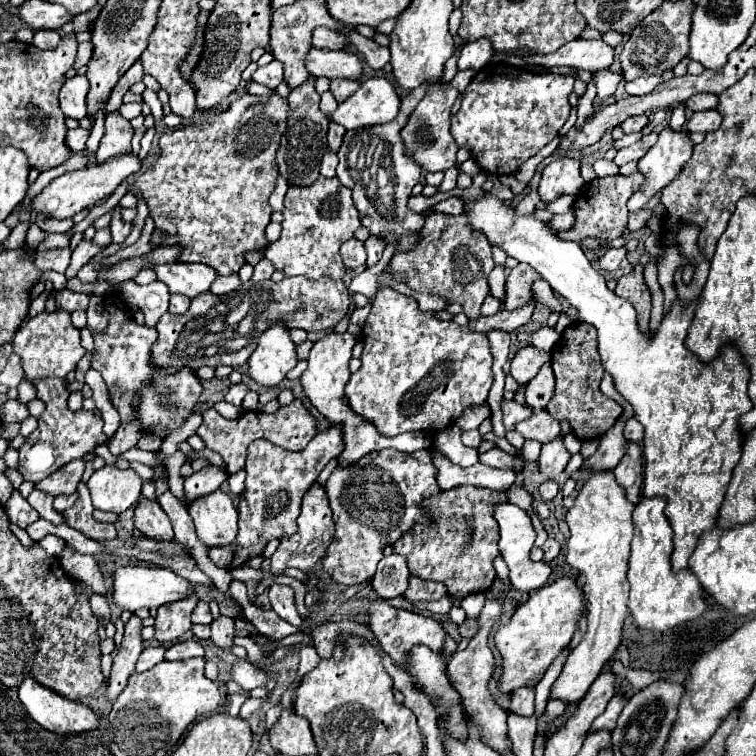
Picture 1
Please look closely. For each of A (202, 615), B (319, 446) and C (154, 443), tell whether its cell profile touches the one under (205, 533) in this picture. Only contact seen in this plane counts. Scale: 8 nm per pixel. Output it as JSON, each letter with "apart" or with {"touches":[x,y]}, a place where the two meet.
{"A":"apart","B":{"touches":[237,531]},"C":"apart"}

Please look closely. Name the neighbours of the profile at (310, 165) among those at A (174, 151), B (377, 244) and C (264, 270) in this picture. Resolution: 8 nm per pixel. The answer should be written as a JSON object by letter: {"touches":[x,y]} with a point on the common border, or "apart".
{"A":{"touches":[281,137]},"B":"apart","C":"apart"}

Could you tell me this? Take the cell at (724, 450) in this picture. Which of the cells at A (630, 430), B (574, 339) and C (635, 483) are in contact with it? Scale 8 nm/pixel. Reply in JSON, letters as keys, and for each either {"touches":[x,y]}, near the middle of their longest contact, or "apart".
{"A":{"touches":[642,428]},"B":{"touches":[597,341]},"C":{"touches":[642,469]}}

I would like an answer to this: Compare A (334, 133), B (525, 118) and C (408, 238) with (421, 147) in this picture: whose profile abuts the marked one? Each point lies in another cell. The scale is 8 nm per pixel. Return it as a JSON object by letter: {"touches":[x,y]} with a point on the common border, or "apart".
{"A":"apart","B":{"touches":[451,133]},"C":{"touches":[405,124]}}

